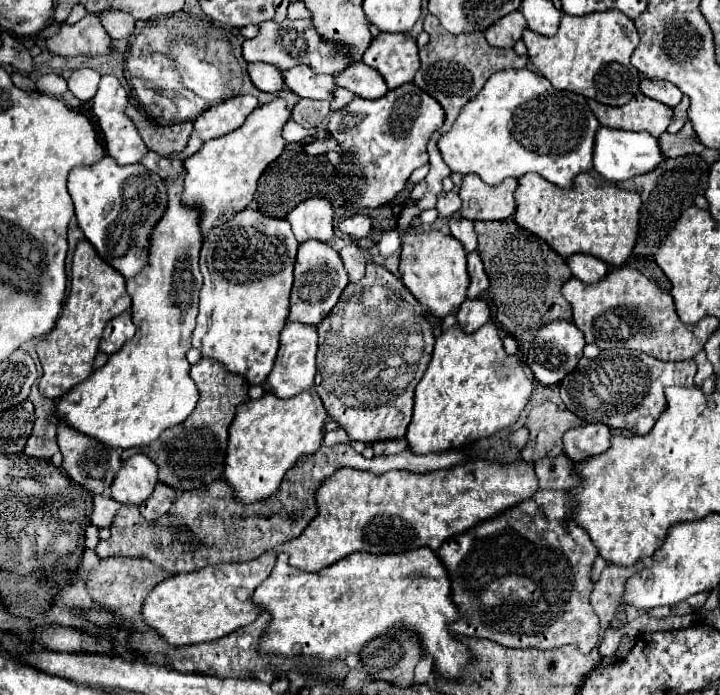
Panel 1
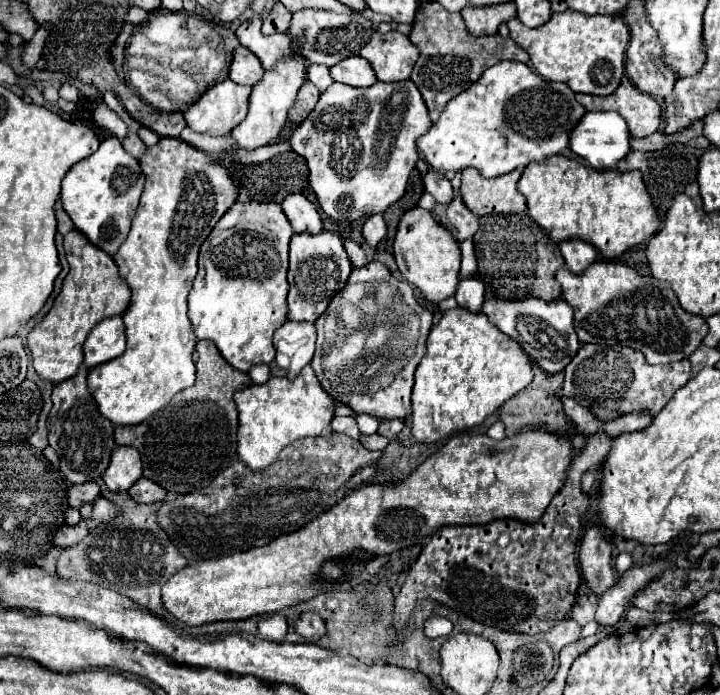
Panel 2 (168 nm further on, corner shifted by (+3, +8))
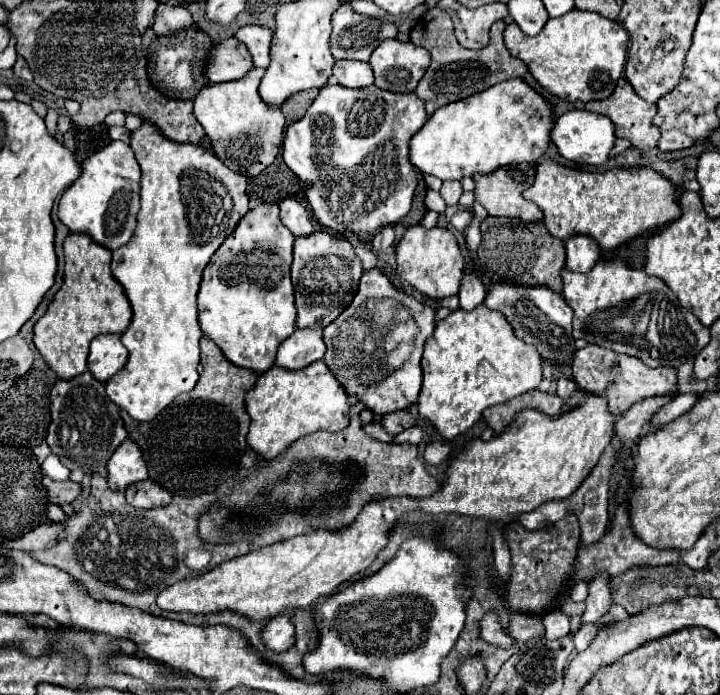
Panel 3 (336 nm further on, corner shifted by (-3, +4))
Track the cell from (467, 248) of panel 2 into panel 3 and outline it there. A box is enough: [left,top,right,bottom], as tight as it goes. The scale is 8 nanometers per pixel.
[464,216,482,250]

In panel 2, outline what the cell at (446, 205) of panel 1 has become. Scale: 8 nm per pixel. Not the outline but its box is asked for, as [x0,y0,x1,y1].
[424,170,454,204]

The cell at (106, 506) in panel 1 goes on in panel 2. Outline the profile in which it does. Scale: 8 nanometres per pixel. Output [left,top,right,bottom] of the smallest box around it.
[68,482,100,510]

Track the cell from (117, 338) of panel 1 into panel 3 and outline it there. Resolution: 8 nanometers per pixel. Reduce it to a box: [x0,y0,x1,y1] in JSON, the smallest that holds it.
[88,334,128,382]

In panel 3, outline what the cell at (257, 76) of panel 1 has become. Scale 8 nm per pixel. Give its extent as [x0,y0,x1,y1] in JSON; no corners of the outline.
[204,38,252,82]

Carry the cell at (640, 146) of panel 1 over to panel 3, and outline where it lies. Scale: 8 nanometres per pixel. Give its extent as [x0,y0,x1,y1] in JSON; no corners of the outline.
[552,110,614,164]

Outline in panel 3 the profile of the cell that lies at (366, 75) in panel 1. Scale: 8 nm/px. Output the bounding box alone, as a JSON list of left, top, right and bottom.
[334,60,374,88]

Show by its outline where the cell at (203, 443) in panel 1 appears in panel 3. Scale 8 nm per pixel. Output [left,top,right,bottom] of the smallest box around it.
[120,336,258,496]

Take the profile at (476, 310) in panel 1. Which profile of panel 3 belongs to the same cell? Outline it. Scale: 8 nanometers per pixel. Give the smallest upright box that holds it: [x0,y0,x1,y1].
[458,274,486,310]

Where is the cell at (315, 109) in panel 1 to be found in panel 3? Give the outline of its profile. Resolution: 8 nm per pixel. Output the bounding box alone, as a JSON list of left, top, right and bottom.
[280,88,318,122]

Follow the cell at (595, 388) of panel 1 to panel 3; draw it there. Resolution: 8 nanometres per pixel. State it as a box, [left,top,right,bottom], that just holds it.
[572,344,676,416]

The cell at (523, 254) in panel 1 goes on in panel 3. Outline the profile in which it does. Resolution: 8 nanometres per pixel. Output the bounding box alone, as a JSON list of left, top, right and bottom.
[478,216,566,292]

